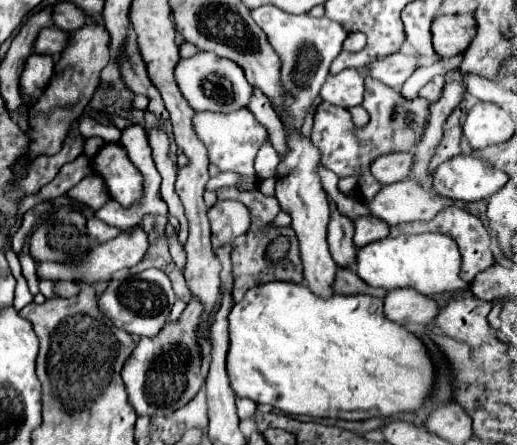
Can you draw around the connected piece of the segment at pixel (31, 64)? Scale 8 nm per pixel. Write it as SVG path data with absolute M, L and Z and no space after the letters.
M31 54L25 62L23 74L21 74L21 92L39 98L43 94L43 88L47 88L53 74L53 58L43 54Z

